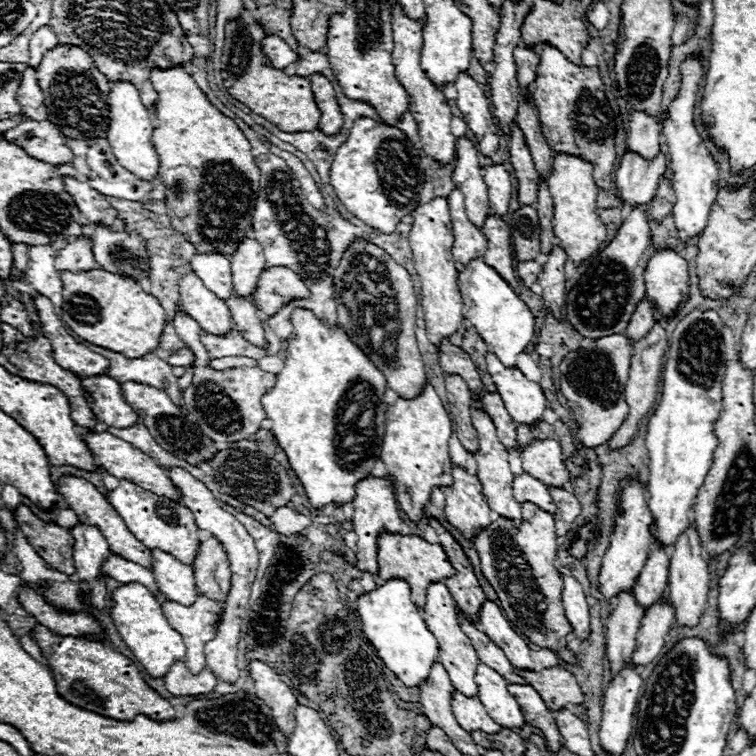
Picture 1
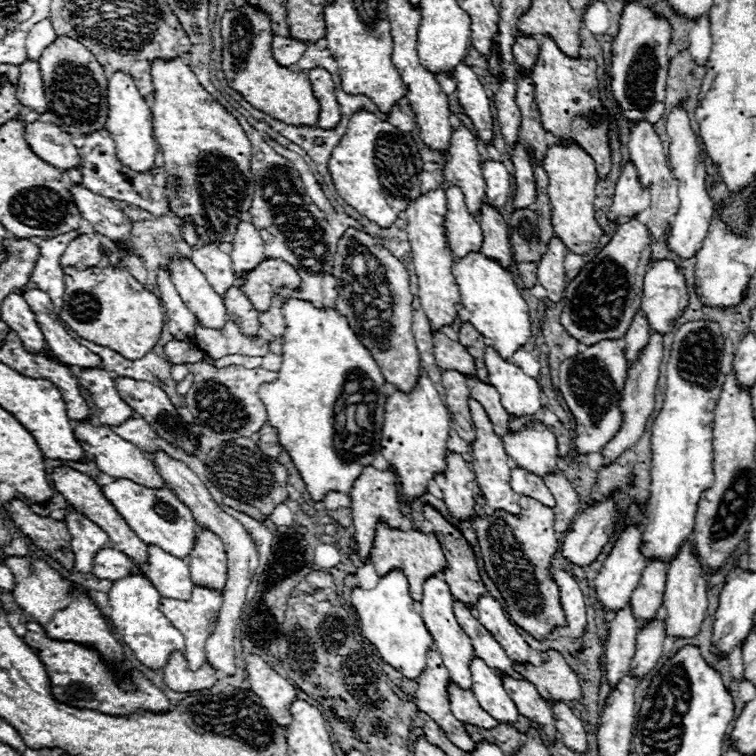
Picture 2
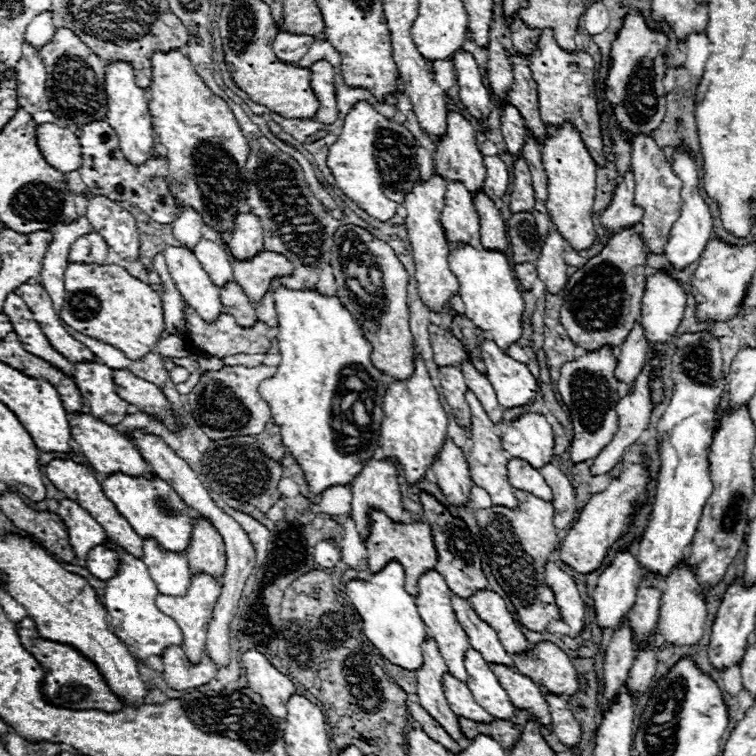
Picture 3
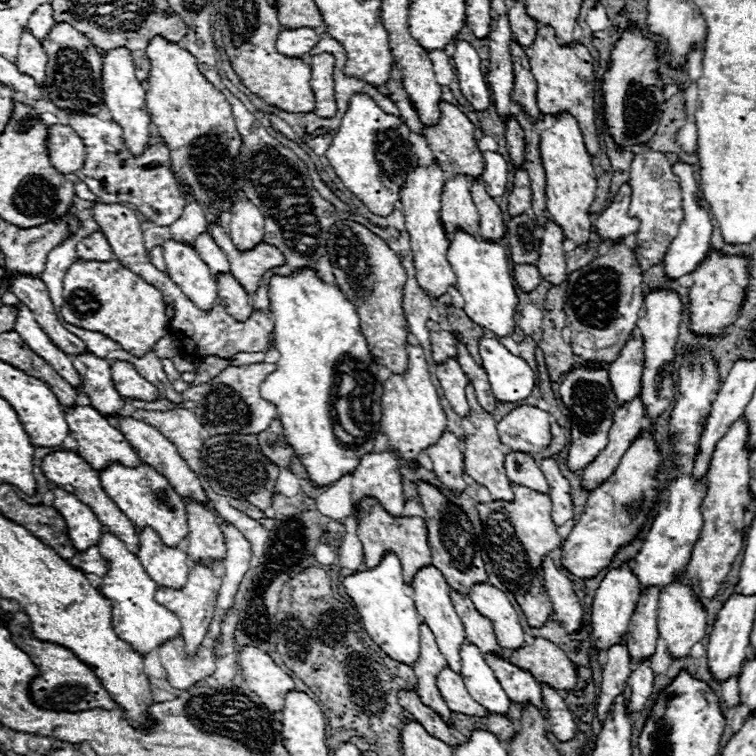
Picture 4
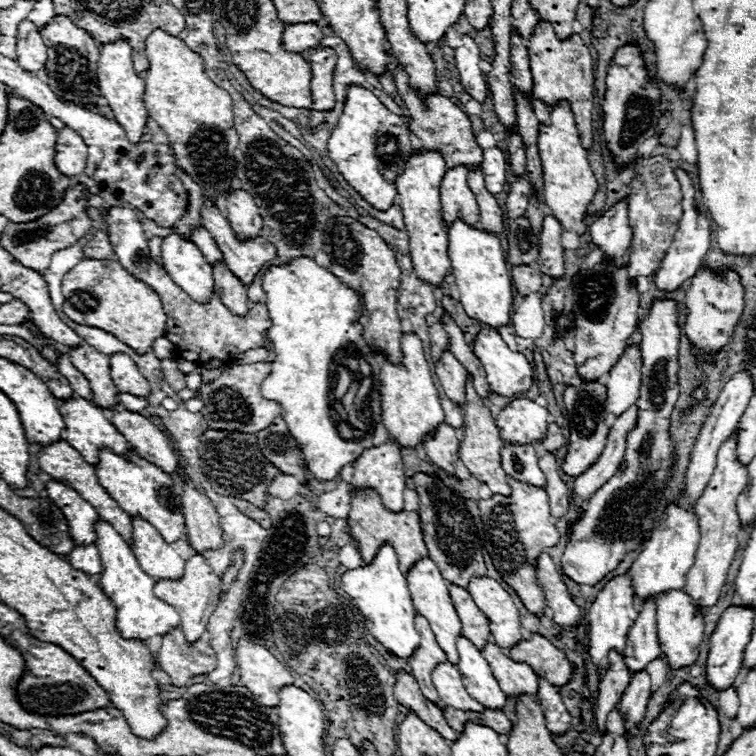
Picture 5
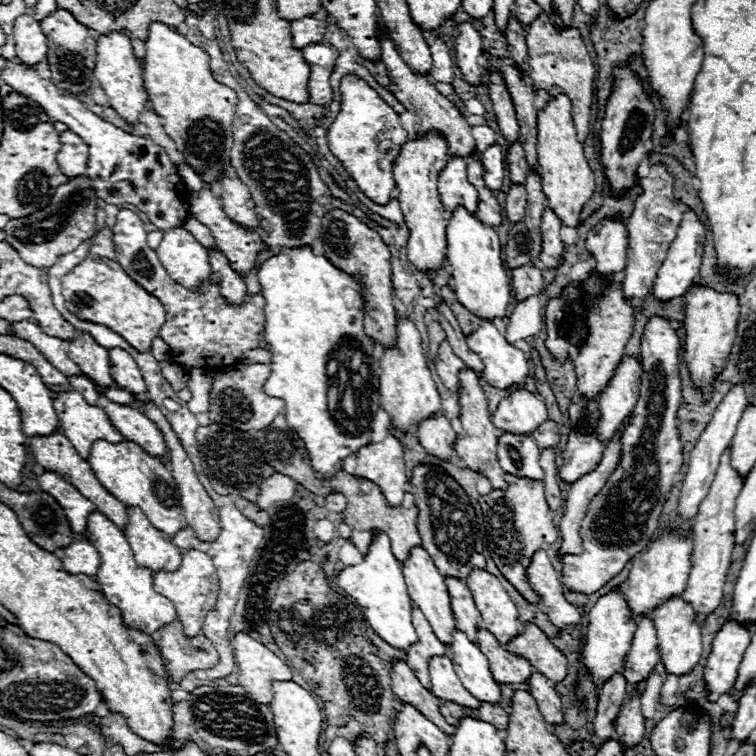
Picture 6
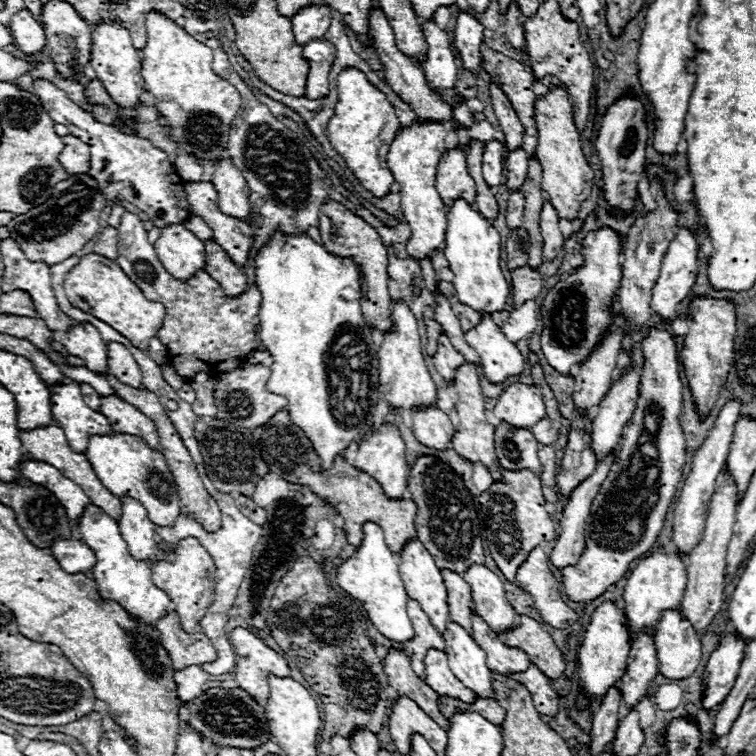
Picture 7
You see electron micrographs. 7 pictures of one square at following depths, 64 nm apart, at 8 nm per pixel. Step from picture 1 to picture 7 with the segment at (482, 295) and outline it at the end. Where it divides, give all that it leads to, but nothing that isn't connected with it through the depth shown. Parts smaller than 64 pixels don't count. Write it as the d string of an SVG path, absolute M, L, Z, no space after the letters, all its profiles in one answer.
M456 200L448 210L444 256L450 264L450 270L454 272L452 284L462 304L474 308L476 312L492 314L504 310L510 296L510 284L506 292L506 278L500 268L500 234L480 212L476 212L464 200Z

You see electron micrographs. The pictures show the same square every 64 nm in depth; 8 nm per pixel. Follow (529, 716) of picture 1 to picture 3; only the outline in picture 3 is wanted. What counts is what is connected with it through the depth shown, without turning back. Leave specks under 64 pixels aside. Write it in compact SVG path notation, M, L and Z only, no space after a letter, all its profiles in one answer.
M490 664L490 668L494 668L494 674L498 676L502 688L506 688L506 692L516 708L528 710L540 724L550 726L552 718L550 718L546 698L542 696L540 688L530 678L522 676L520 672L516 672L514 668L508 668L508 666Z

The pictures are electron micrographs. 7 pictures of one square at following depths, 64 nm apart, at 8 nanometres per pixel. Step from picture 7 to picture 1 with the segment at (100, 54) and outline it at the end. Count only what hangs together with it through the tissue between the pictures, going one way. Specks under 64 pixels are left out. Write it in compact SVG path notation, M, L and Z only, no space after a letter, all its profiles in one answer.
M114 82L110 96L108 96L108 108L110 108L110 128L106 132L106 138L110 140L110 148L116 156L116 160L128 170L134 172L134 176L152 182L160 172L160 162L154 152L154 146L150 142L150 136L154 132L152 126L152 112L146 110L146 106L140 100L138 90L130 82Z

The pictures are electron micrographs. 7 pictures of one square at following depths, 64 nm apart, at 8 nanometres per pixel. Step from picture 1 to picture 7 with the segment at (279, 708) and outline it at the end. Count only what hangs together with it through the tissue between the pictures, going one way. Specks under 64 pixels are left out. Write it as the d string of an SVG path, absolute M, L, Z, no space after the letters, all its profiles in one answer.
M234 628L230 632L230 640L238 656L234 668L238 686L250 692L256 700L268 700L268 674L290 676L286 660L244 628Z

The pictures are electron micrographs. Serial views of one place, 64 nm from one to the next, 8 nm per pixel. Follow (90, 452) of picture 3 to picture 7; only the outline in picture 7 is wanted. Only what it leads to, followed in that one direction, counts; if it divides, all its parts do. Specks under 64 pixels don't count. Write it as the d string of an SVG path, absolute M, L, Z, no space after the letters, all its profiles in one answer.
M78 382L50 386L50 402L56 424L64 430L68 444L76 452L86 452L90 436L106 436L114 432L100 410L86 406Z

